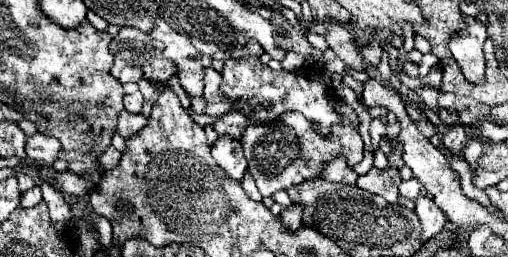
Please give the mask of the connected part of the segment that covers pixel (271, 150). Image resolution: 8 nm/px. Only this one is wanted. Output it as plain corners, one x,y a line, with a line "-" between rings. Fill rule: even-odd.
284,113
280,121
274,121
270,125
248,125
242,133
242,149
248,159
248,171
256,181
258,191
262,197
270,197
280,189
290,189
294,185
300,185
306,179
314,179
316,173
332,161
338,153
344,153
348,165
358,165
364,157
364,143
360,133
348,123
344,117
342,125
332,127
332,135
328,139
322,139
314,129
312,123
306,121
300,113

